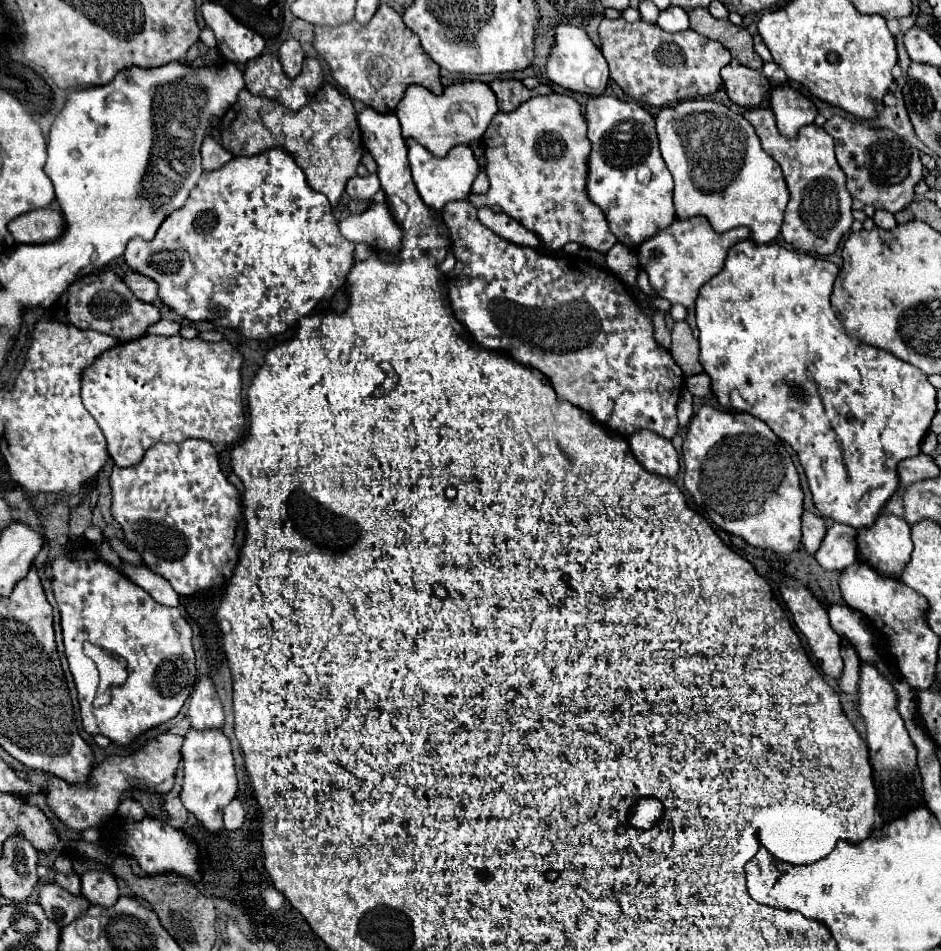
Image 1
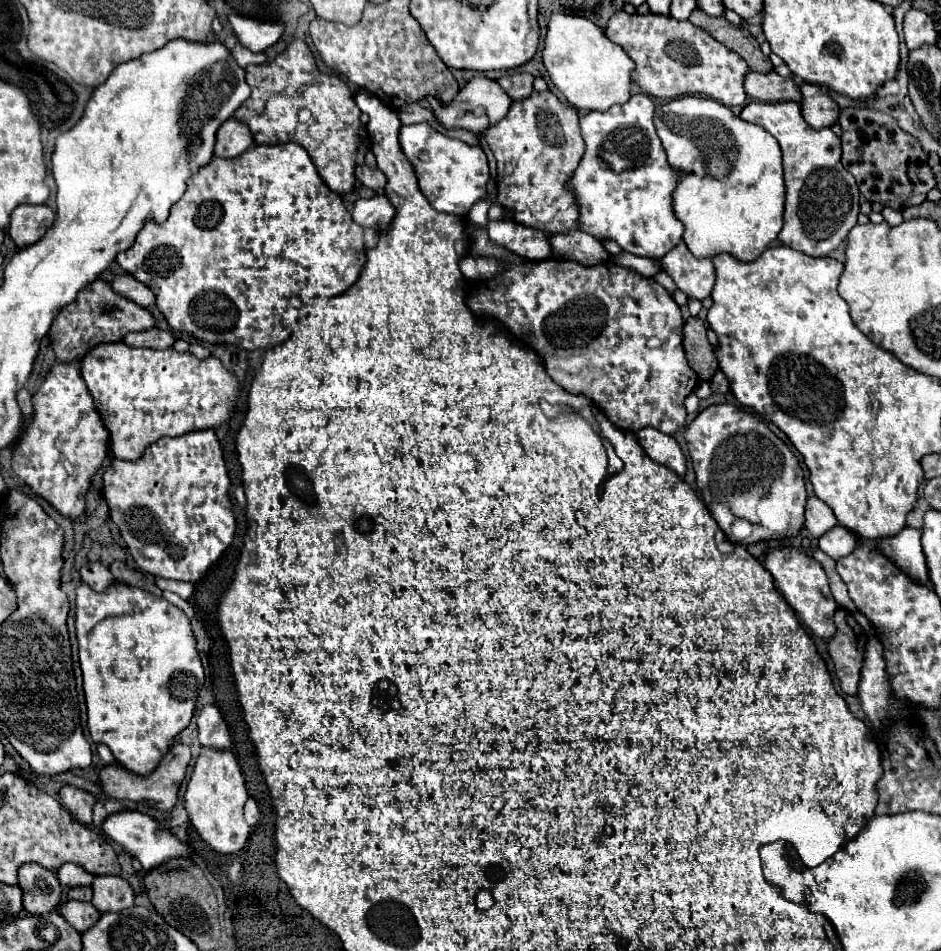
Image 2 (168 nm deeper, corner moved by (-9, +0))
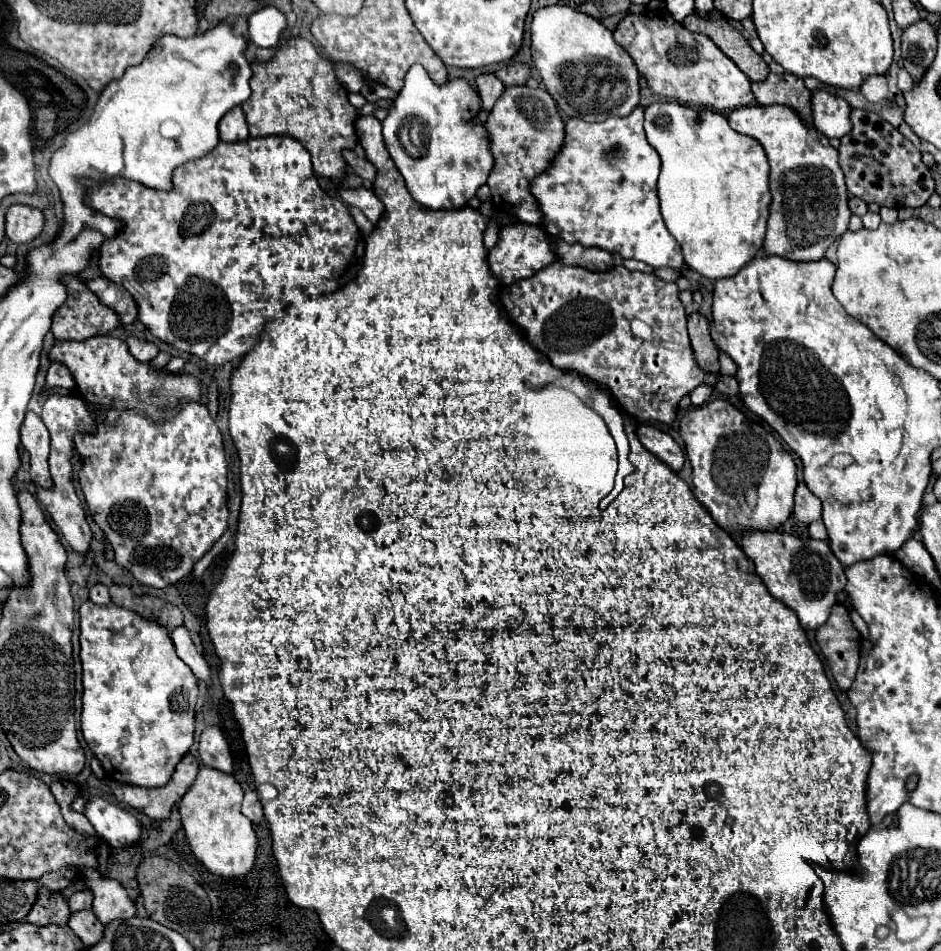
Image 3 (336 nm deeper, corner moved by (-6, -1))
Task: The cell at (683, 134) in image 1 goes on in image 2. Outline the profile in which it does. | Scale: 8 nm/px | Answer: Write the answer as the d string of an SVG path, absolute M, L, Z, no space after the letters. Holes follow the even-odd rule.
M684 96L660 104L654 112L654 126L666 148L668 164L682 172L672 192L672 212L684 224L682 240L688 250L700 260L732 254L740 262L754 262L776 240L782 228L784 172L782 152L774 136L768 136L756 124L740 120L728 106L698 96Z

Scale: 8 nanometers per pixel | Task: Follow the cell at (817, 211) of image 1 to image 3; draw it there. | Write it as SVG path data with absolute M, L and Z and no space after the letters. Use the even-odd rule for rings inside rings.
M749 105L739 107L729 115L729 123L735 131L755 137L767 151L769 165L771 165L771 217L765 235L765 251L769 255L781 255L791 261L819 261L823 259L827 247L837 241L849 229L849 195L845 187L843 171L837 163L837 149L831 147L829 139L825 139L817 129L807 125L791 107L785 105Z

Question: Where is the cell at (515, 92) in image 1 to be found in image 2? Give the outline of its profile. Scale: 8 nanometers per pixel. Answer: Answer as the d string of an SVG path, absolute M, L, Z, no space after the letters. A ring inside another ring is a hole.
M516 72L516 74L508 74L508 76L498 78L498 84L508 92L508 96L512 100L522 100L528 94L532 94L532 90L534 90L532 88L532 80L534 80L532 74Z

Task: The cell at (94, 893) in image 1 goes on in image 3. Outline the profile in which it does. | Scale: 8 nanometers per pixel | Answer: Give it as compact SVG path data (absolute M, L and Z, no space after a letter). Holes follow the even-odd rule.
M83 869L81 873L93 893L93 911L105 925L113 919L129 919L135 915L135 905L117 879L101 877L97 871L89 869Z

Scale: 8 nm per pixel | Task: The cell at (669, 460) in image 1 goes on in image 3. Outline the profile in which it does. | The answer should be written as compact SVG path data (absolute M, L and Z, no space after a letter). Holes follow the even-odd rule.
M639 425L637 427L637 437L649 453L653 453L657 459L661 459L673 471L681 471L685 457L683 457L681 447L673 441L671 435L659 431L653 425Z

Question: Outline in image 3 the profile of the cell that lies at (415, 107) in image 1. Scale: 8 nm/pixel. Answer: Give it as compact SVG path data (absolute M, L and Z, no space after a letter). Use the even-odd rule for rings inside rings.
M479 75L477 77L477 93L481 99L483 111L491 111L503 91L505 91L505 87L495 75Z

